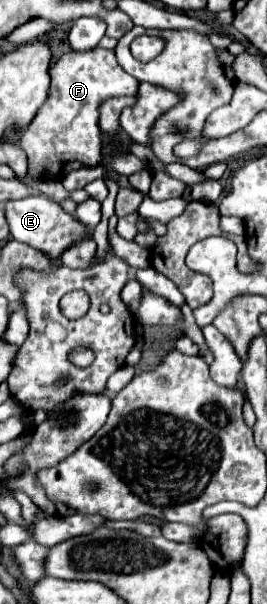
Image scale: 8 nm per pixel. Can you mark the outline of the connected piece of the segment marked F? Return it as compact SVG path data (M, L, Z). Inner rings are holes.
M102 47L84 53L64 53L50 67L50 79L54 79L54 89L48 95L48 103L38 109L18 141L28 155L28 175L34 181L60 181L66 171L100 165L104 141L98 125L98 109L108 97L136 95L140 84L122 71L114 50Z

